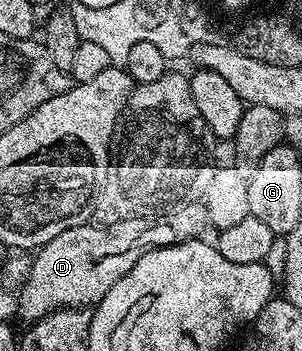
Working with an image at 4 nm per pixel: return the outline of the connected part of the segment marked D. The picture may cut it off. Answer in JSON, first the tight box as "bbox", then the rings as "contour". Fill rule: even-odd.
{"bbox":[18,200,210,319],"contour":[[[205,200],[178,205],[168,215],[124,219],[104,226],[87,223],[68,227],[68,231],[60,231],[56,239],[48,239],[48,243],[33,254],[34,262],[22,285],[18,305],[29,319],[46,317],[56,309],[93,307],[112,291],[116,282],[132,271],[132,267],[136,267],[140,255],[160,247],[197,241],[205,234],[202,232],[210,228]]]}

